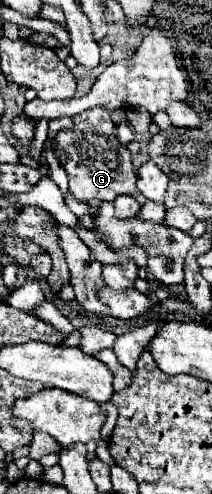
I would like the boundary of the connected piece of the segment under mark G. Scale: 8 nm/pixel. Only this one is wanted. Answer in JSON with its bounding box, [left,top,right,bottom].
[52,106,146,204]

